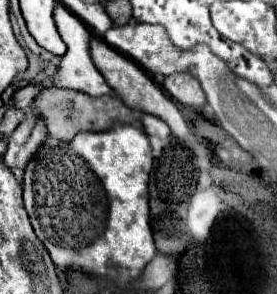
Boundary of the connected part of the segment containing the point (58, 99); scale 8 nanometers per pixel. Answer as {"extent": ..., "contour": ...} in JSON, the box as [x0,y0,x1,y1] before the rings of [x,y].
{"extent":[34,87,134,141],"contour":[[[48,87],[36,97],[34,107],[38,115],[46,119],[48,125],[48,135],[70,141],[78,131],[106,131],[110,129],[116,121],[120,123],[132,123],[134,113],[128,109],[118,95],[104,95],[104,97],[90,97],[80,91],[70,91],[70,89],[58,89],[58,87]]]}

